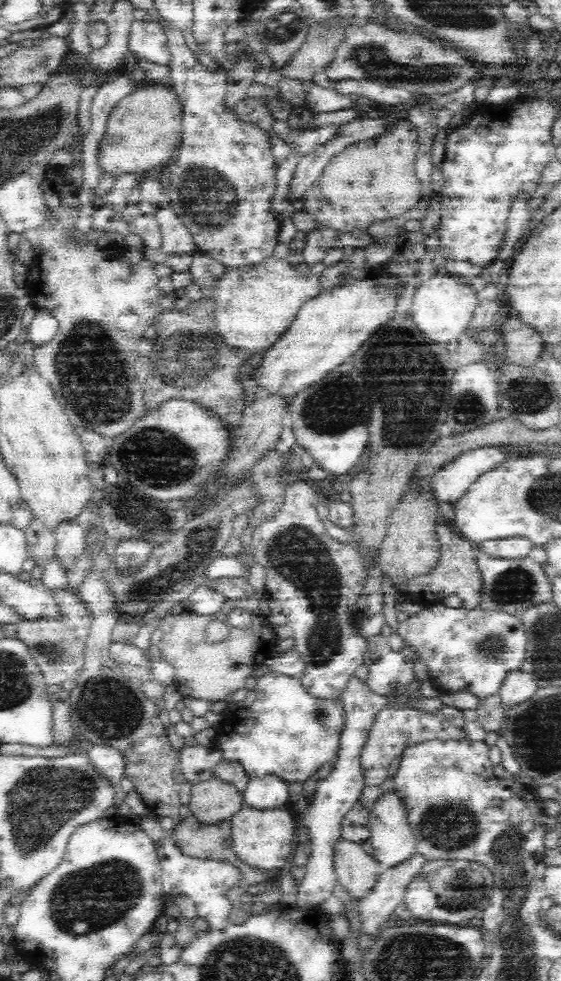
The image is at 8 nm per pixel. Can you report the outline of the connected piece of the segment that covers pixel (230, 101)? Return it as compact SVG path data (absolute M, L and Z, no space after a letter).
M250 54L248 60L242 60L234 65L232 70L228 71L229 83L224 95L224 104L226 108L234 108L240 100L246 98L248 87L255 81L255 70L258 63L254 54Z

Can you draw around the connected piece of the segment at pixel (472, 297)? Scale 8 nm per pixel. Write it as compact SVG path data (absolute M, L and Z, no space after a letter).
M439 273L417 285L409 314L424 335L446 347L452 339L460 339L471 324L477 303L477 293L466 281L450 274Z

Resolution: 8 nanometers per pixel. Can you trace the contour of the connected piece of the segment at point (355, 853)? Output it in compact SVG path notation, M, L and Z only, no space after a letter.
M342 838L334 843L334 874L350 898L359 900L371 891L380 876L378 865L361 844Z

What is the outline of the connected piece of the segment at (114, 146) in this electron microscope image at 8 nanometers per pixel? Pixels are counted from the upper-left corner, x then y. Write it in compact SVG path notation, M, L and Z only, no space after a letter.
M169 83L137 88L114 106L107 120L106 132L99 141L97 163L112 178L124 174L144 174L162 167L174 158L182 141L182 105Z

